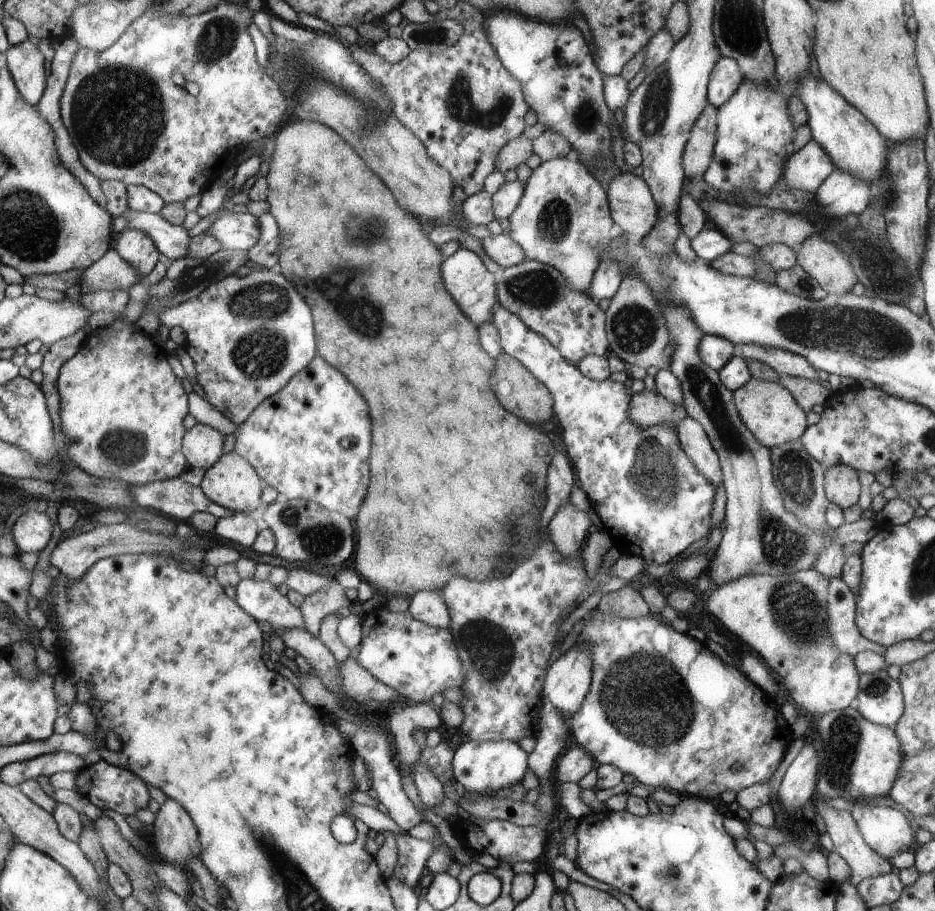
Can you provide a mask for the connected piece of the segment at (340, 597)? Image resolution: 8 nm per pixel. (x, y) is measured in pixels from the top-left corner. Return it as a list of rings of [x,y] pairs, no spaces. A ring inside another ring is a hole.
[[[334,579],[330,586],[305,596],[300,606],[302,616],[305,616],[304,628],[317,636],[320,624],[328,614],[337,614],[340,608],[351,605],[352,601],[346,596],[345,588]]]

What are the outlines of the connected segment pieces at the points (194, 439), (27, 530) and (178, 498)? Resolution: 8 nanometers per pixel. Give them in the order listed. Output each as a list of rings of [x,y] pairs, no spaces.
[[[196,423],[187,429],[182,439],[182,449],[188,467],[206,471],[224,455],[225,434],[210,425]]]
[[[28,510],[19,517],[13,526],[13,538],[19,552],[36,552],[46,548],[52,538],[52,520],[45,512]]]
[[[180,477],[132,484],[130,496],[138,506],[156,510],[180,522],[188,520],[196,512],[208,512],[217,519],[234,514],[211,501],[200,487],[186,484]]]

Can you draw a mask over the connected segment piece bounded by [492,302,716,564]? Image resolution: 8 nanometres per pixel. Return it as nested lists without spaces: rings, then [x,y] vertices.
[[[500,302],[494,308],[492,322],[500,334],[504,353],[521,361],[553,394],[553,412],[562,425],[562,442],[575,468],[578,486],[588,494],[592,509],[602,521],[602,528],[621,556],[638,556],[647,563],[667,564],[686,553],[693,543],[708,538],[706,534],[710,530],[710,510],[716,488],[702,472],[698,472],[694,460],[681,447],[676,431],[662,423],[639,428],[629,418],[633,393],[627,394],[624,384],[610,378],[594,381],[587,377],[577,366],[568,364],[546,337],[531,329],[521,317],[506,310]]]

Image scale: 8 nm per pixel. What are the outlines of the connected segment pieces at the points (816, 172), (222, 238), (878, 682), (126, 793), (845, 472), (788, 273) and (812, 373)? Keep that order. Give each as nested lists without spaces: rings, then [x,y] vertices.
[[[812,140],[804,148],[790,155],[781,179],[786,182],[788,188],[815,194],[821,184],[833,174],[835,167],[825,149]]]
[[[224,211],[222,216],[218,216],[210,224],[210,228],[206,232],[216,236],[216,240],[222,244],[222,248],[247,251],[254,244],[258,244],[261,225],[258,224],[258,218],[251,213]]]
[[[887,669],[862,674],[861,694],[857,696],[855,702],[855,708],[866,720],[885,727],[894,727],[905,714],[905,699],[901,684],[888,675]]]
[[[102,759],[94,765],[87,766],[76,776],[78,792],[86,797],[94,806],[101,809],[112,809],[122,816],[131,816],[138,810],[148,809],[150,794],[148,785],[140,780],[136,774],[130,770],[118,768],[118,765],[110,764],[109,761]]]
[[[836,464],[824,471],[825,490],[829,502],[847,509],[856,505],[860,498],[858,474],[852,466]]]
[[[797,262],[794,268],[776,271],[776,285],[786,292],[810,300],[822,300],[828,292],[822,288]]]
[[[738,344],[737,354],[749,360],[755,360],[770,366],[780,375],[794,378],[806,378],[821,382],[818,378],[818,370],[806,360],[806,357],[782,350],[782,348],[768,348],[768,346],[758,346],[758,344]]]

